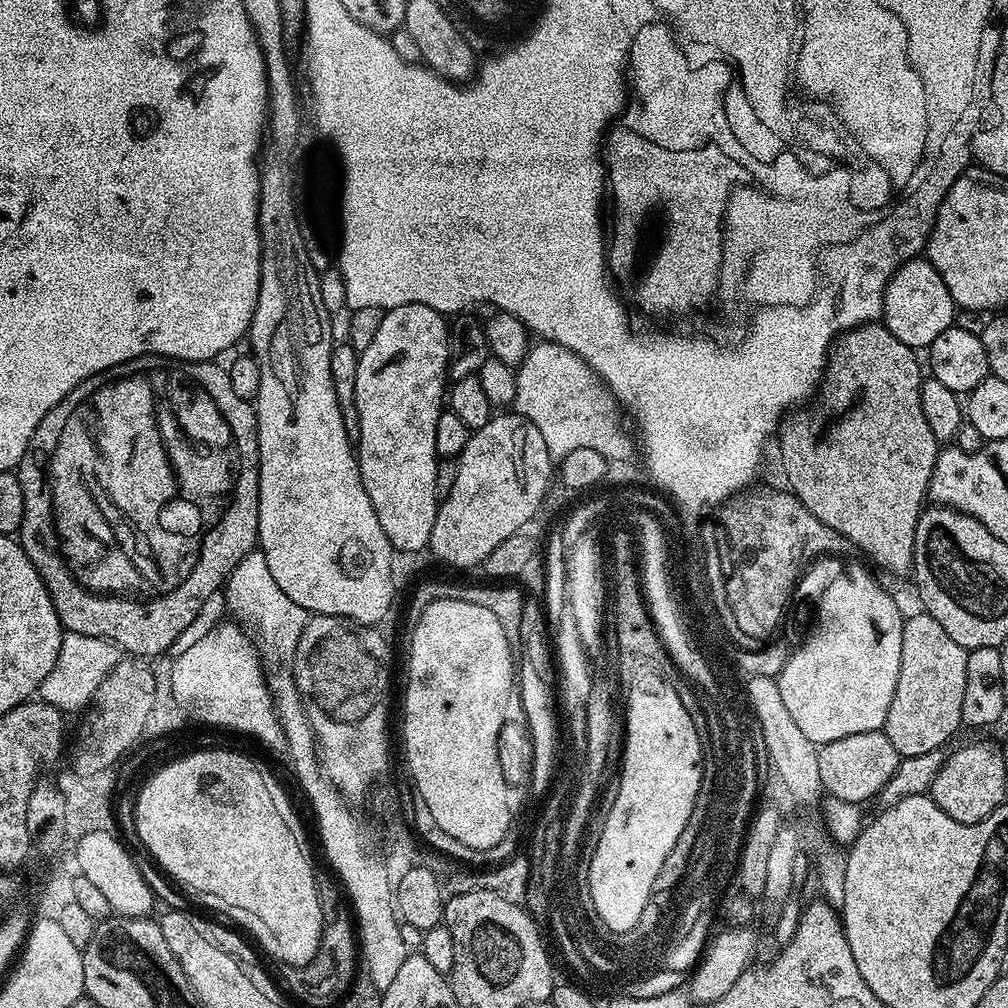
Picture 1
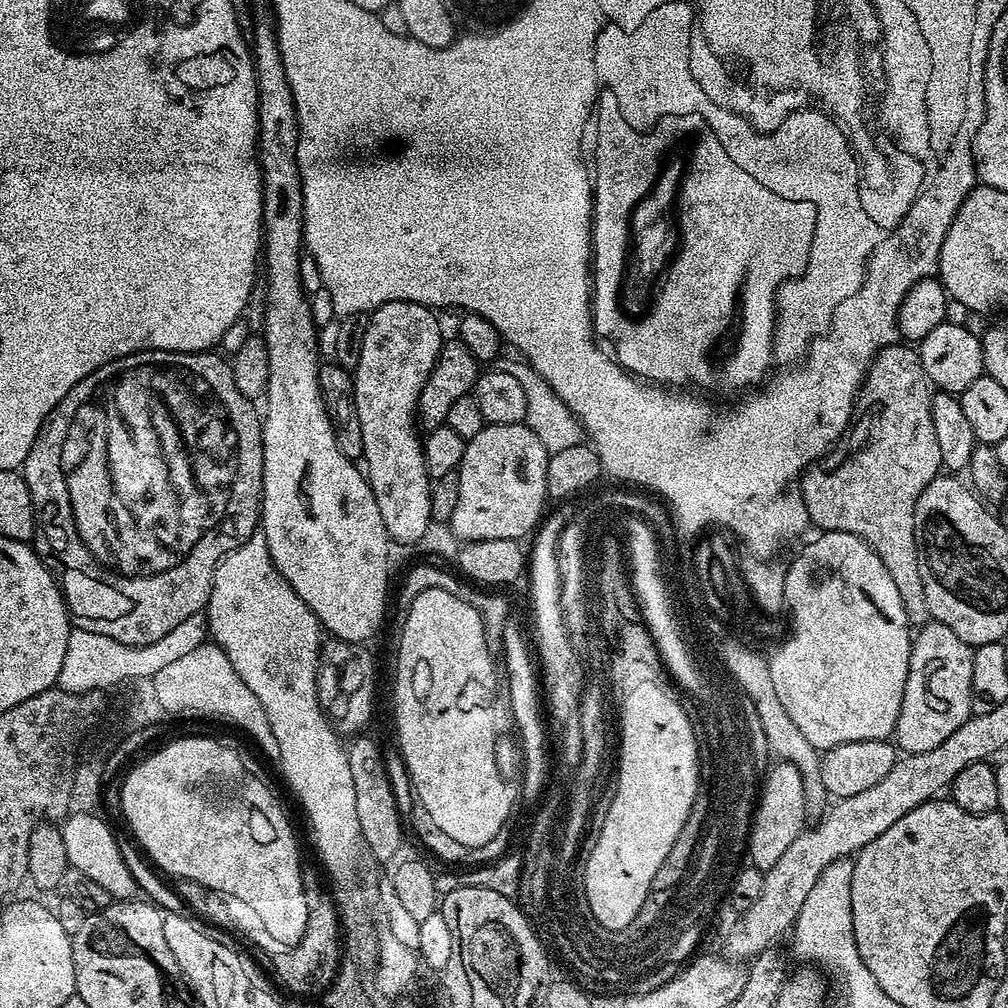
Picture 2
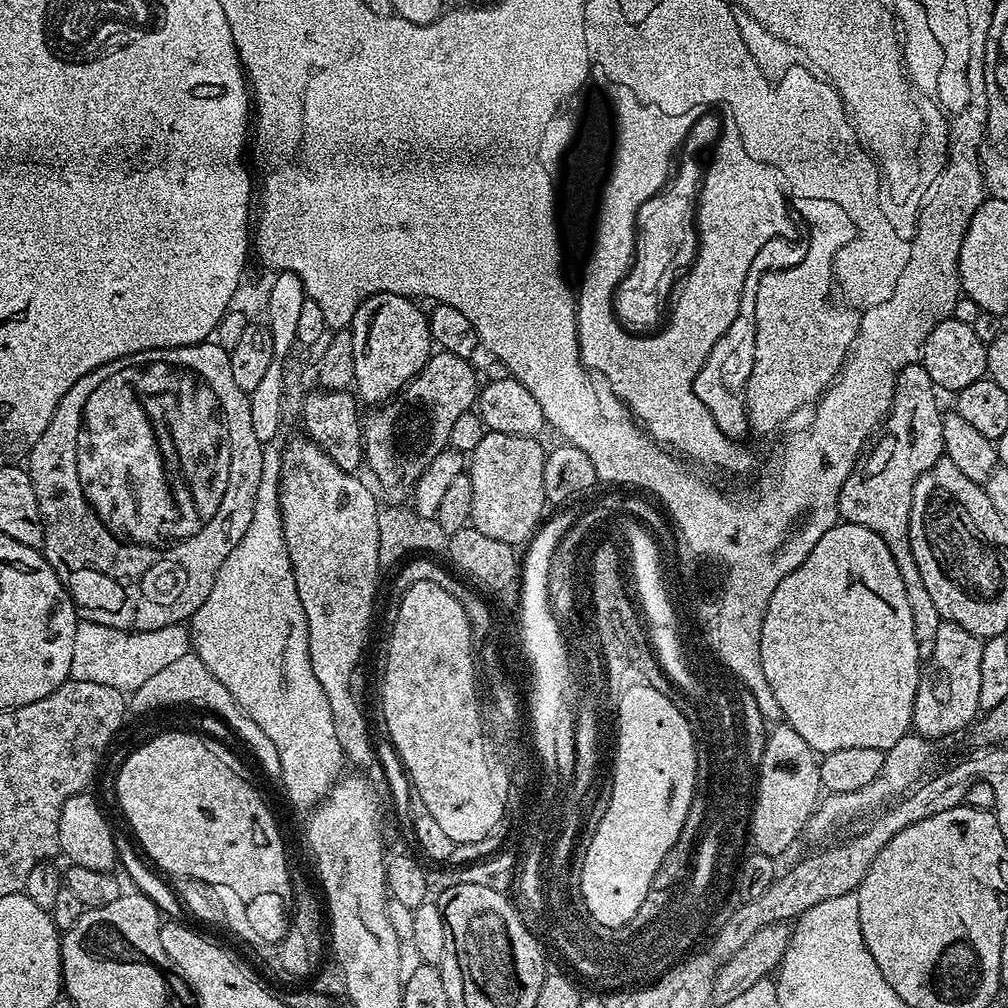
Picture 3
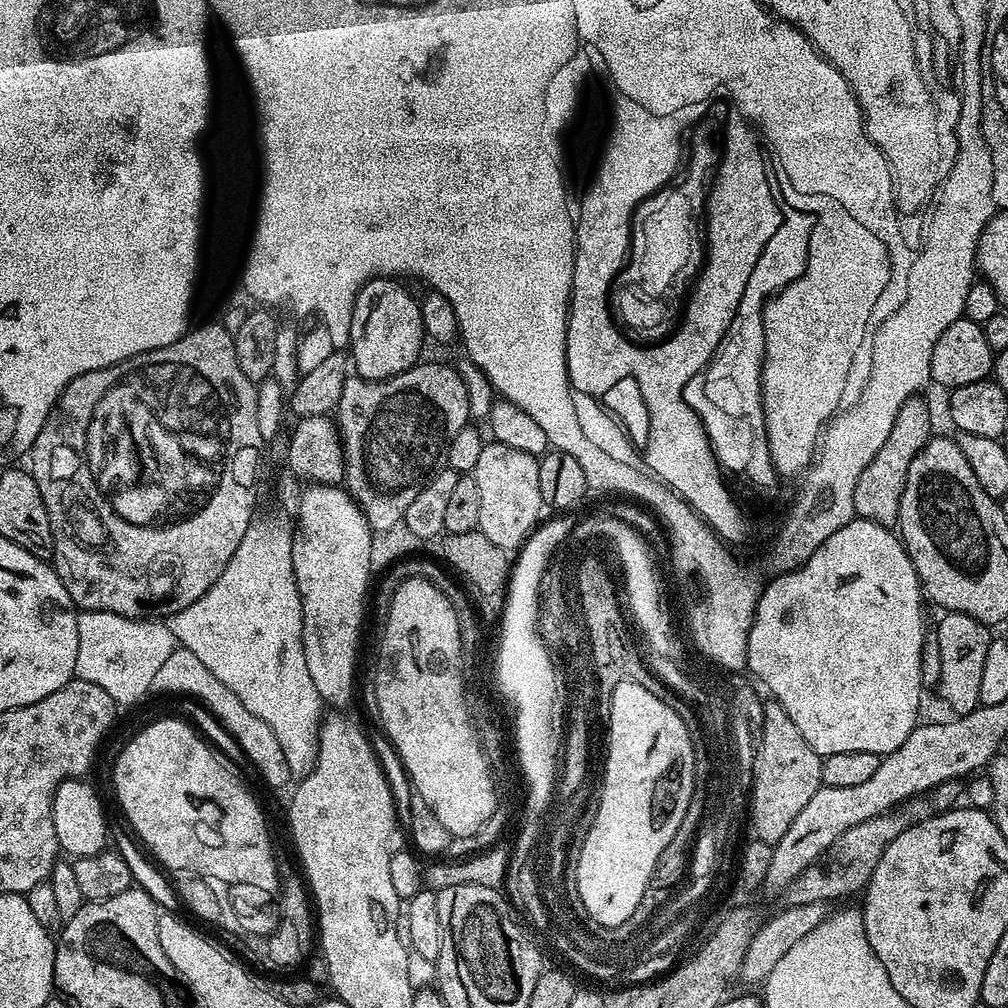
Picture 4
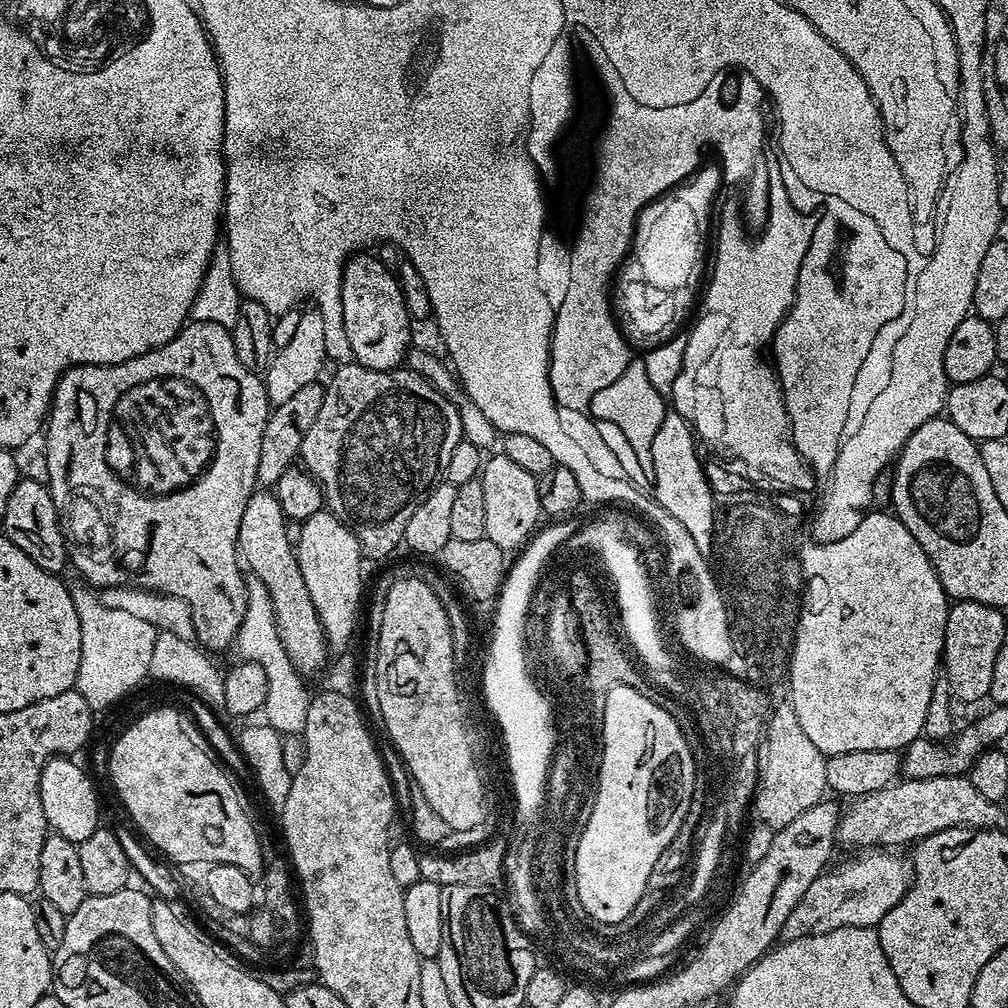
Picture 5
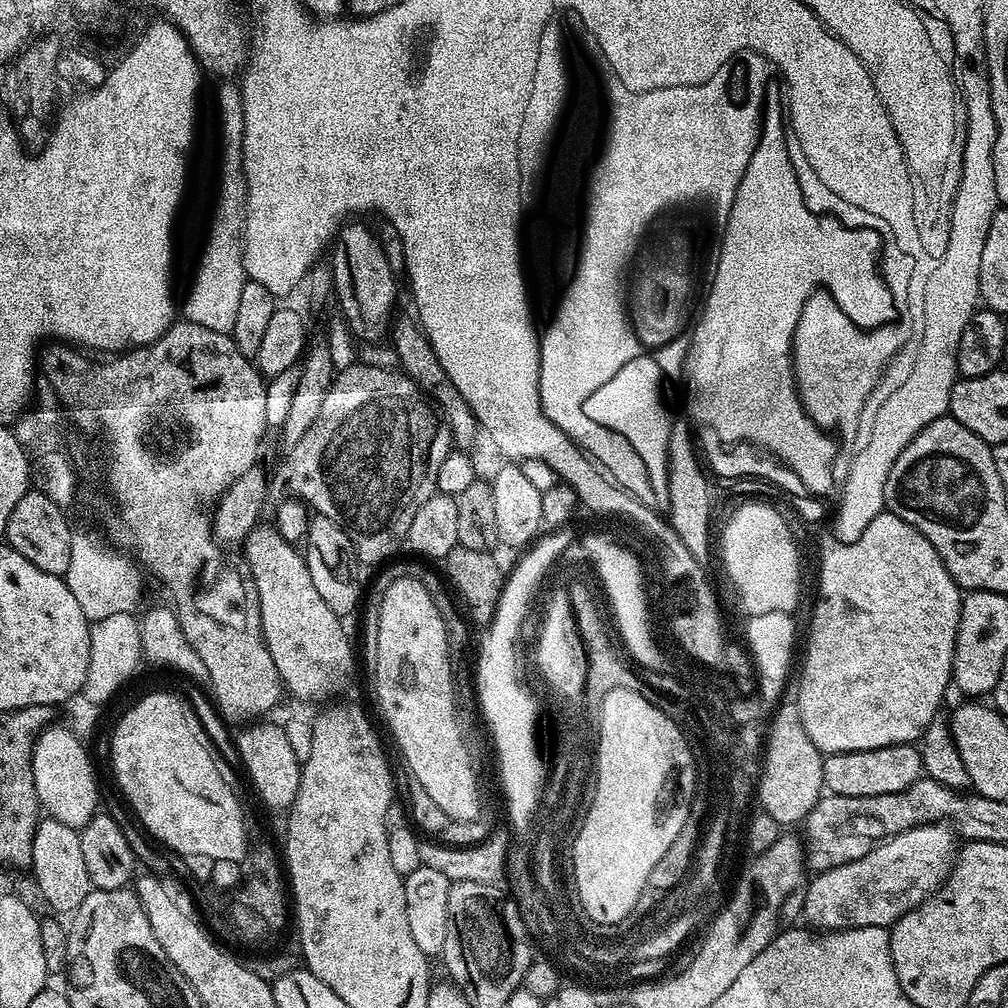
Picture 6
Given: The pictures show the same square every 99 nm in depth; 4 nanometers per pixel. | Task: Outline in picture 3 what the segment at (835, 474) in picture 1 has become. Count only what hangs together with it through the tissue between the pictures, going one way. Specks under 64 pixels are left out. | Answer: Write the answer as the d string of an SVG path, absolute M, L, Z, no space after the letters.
M923 363L910 364L897 372L896 392L892 395L892 407L886 417L888 437L878 441L872 452L872 472L853 470L838 498L841 521L866 526L866 530L874 530L874 534L886 542L906 586L906 602L910 602L910 618L914 622L914 642L918 642L918 654L922 658L934 652L938 626L942 621L934 602L930 602L930 593L926 590L926 582L922 582L918 562L914 562L910 546L910 502L914 498L918 478L940 463L944 456L944 416L936 405L936 395L936 384L930 374L926 374Z

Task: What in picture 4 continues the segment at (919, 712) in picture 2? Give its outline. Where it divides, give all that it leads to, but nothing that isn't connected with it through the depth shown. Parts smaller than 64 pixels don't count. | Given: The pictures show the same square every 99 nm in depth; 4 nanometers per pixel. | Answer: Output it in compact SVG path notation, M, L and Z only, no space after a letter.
M944 612L940 625L934 628L938 646L942 650L942 678L938 695L953 708L956 714L973 711L980 704L980 683L982 683L982 665L986 662L986 650L994 639L989 625L970 618L970 614Z

